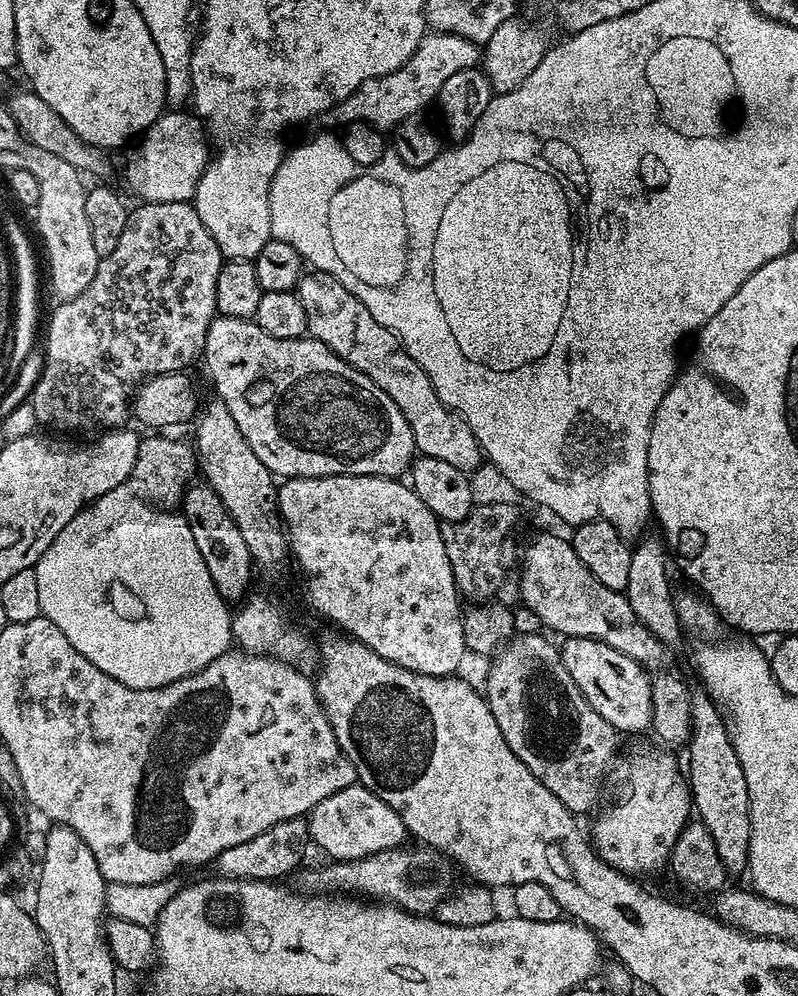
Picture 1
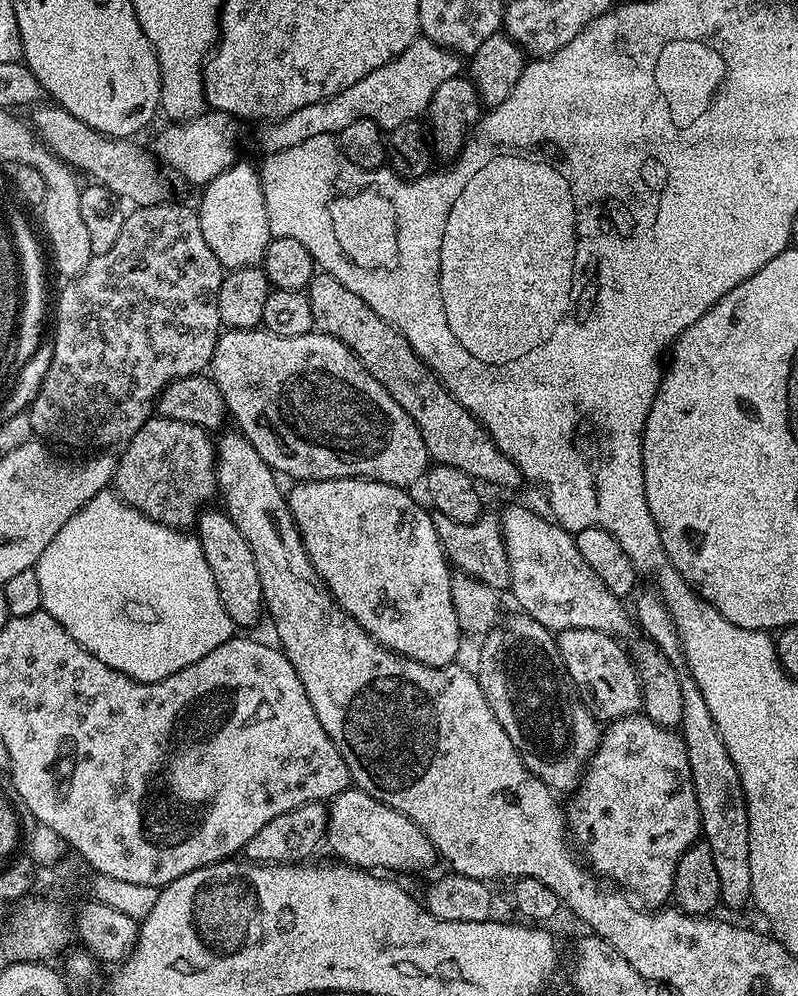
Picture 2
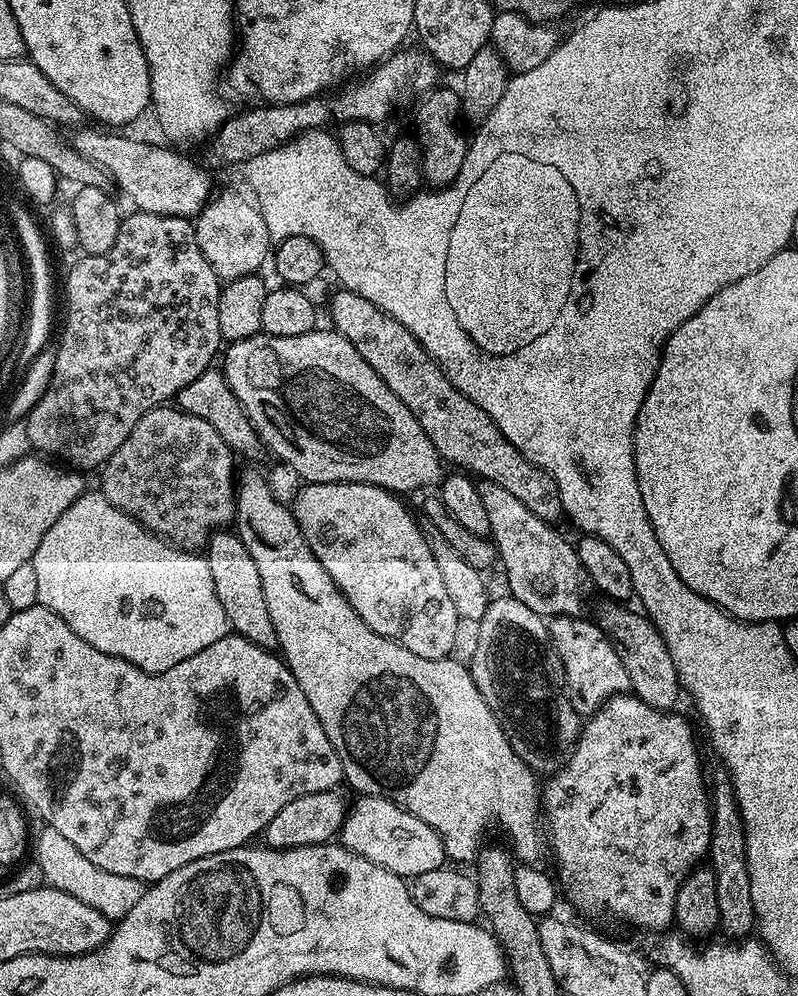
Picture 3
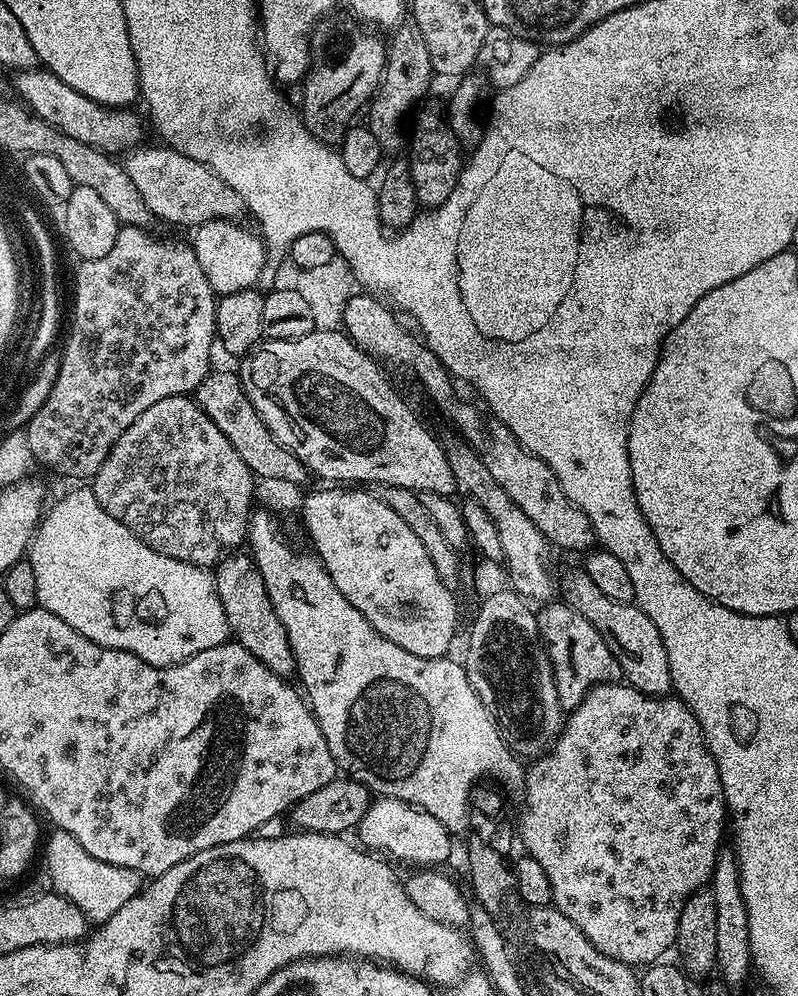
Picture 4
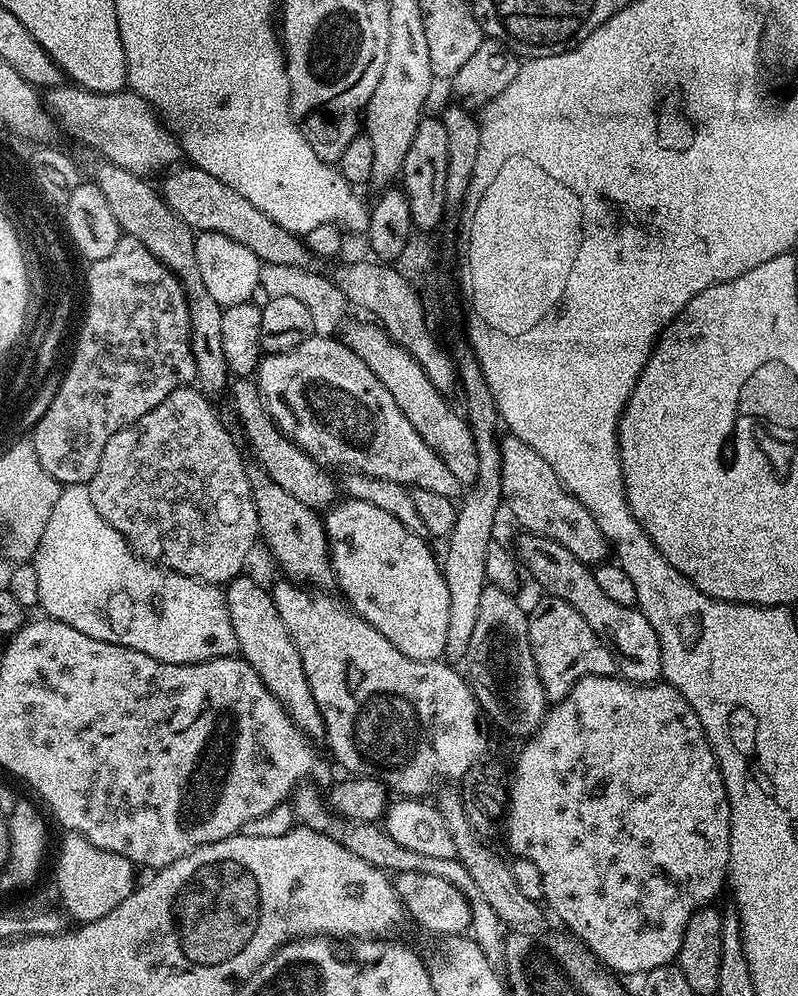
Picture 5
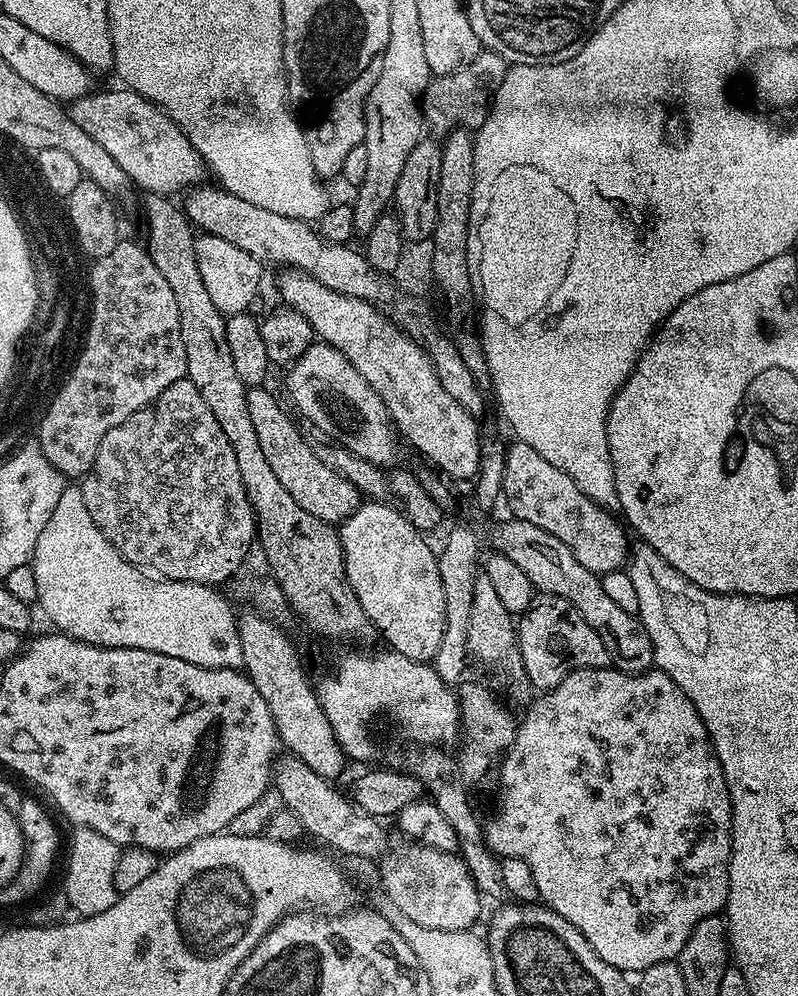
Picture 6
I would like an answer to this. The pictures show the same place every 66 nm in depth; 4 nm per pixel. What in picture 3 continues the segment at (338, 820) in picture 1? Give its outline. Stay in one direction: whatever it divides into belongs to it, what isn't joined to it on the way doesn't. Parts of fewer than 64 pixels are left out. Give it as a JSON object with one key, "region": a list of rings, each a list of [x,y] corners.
{"region":[[[357,795],[355,799],[351,801],[348,817],[338,833],[339,843],[344,847],[405,878],[430,874],[430,870],[445,867],[442,838],[426,826],[422,818],[414,818],[414,814],[381,796]]]}

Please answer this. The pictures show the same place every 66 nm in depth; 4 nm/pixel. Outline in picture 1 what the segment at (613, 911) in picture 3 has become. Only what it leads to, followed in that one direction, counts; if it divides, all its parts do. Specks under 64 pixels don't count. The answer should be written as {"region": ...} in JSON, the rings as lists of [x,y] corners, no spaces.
{"region":[[[660,746],[655,747],[636,748],[624,761],[621,759],[615,765],[616,789],[612,792],[612,804],[601,810],[592,832],[590,828],[590,840],[597,856],[605,860],[610,867],[633,878],[641,878],[640,876],[646,875],[647,872],[656,872],[663,864],[665,867],[671,861],[674,842],[678,842],[678,834],[682,834],[694,812],[692,792],[682,771],[681,761],[679,764],[672,757],[675,755],[671,751]]]}

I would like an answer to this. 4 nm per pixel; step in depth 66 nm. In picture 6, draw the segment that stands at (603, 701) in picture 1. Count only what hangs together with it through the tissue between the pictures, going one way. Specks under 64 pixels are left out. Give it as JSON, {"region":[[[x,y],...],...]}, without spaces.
{"region":[[[536,594],[532,604],[518,620],[522,662],[537,693],[549,692],[579,668],[606,668],[610,661],[602,638],[582,618],[582,614],[566,598]]]}

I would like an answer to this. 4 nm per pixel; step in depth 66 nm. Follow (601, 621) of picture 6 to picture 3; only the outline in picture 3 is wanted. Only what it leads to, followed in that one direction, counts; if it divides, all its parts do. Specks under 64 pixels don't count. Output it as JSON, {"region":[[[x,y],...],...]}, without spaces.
{"region":[[[604,602],[594,615],[595,623],[607,634],[608,640],[618,650],[626,674],[630,674],[630,689],[646,706],[665,710],[677,707],[676,699],[682,696],[678,670],[674,670],[674,658],[666,650],[666,642],[660,631],[653,626],[643,611],[631,612],[628,606],[620,602]]]}

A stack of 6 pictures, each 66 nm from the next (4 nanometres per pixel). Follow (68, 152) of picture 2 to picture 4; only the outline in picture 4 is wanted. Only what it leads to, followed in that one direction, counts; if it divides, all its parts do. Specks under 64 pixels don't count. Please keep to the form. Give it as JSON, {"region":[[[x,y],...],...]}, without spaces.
{"region":[[[167,146],[144,147],[131,149],[123,157],[122,163],[126,174],[130,174],[130,182],[134,182],[138,194],[142,194],[142,200],[157,221],[181,224],[192,230],[211,220],[236,220],[239,212],[245,211],[242,198],[230,190],[230,186],[226,186],[226,182],[222,182],[222,178],[218,178],[210,166],[194,162],[194,158],[186,158],[186,154]]]}

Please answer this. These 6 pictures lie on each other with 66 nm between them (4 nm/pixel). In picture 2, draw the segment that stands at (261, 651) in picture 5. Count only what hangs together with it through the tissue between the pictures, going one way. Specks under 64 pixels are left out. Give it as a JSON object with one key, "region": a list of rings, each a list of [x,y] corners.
{"region":[[[212,506],[201,511],[196,517],[194,532],[200,538],[206,566],[210,566],[210,574],[214,574],[214,586],[218,586],[218,598],[222,598],[222,606],[226,606],[226,614],[230,614],[233,625],[237,629],[252,630],[248,628],[254,627],[259,622],[260,616],[262,620],[262,613],[265,611],[258,566],[254,562],[254,554],[242,530],[234,526],[227,511],[217,508]]]}

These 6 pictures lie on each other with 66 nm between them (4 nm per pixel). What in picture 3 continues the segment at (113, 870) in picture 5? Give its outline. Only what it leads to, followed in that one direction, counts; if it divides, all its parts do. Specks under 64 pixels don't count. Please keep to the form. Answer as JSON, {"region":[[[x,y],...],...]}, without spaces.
{"region":[[[45,825],[34,842],[34,856],[45,880],[51,887],[65,890],[81,899],[84,904],[98,910],[111,920],[119,920],[129,913],[144,896],[148,887],[145,881],[130,878],[128,875],[111,874],[108,870],[94,866],[92,862],[72,842],[67,841],[54,827]]]}

